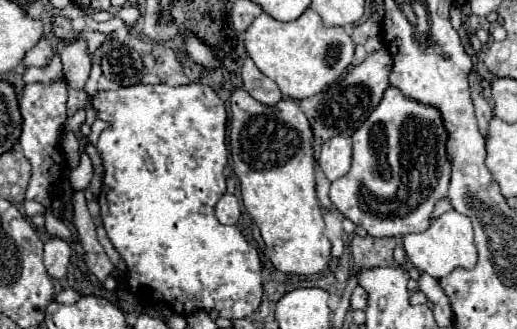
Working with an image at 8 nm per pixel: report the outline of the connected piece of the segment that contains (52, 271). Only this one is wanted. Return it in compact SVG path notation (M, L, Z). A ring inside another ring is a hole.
M51 237L45 243L45 253L43 253L43 261L47 267L47 273L55 279L61 279L67 275L67 267L71 261L71 247L67 241Z

